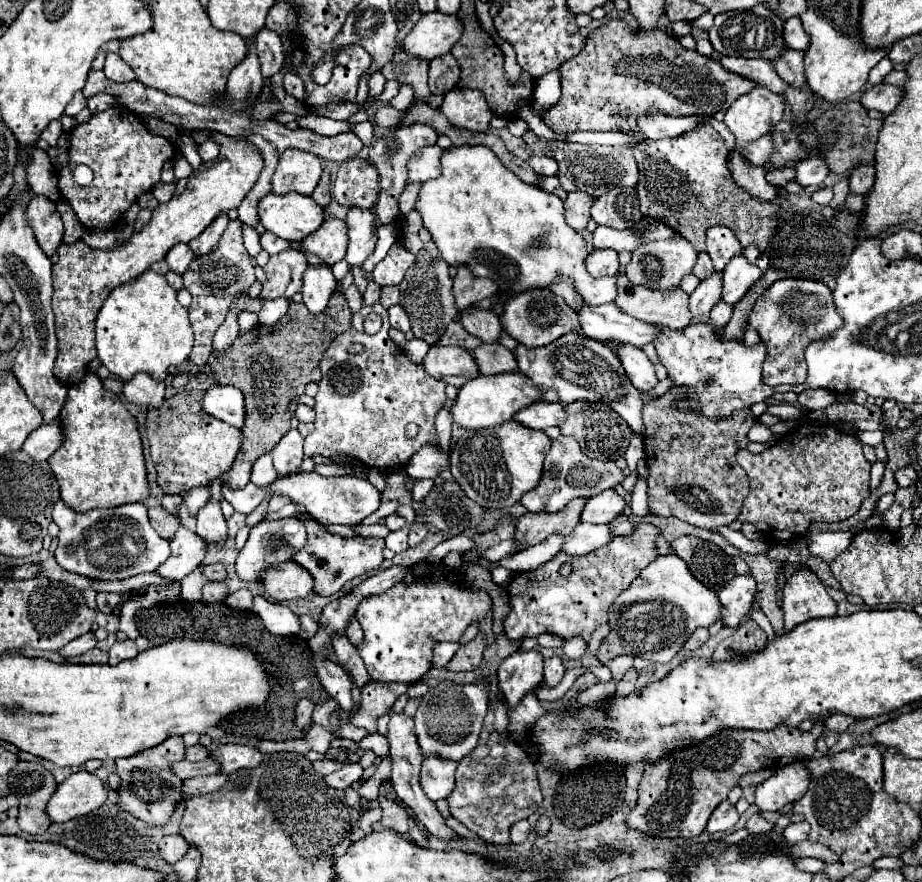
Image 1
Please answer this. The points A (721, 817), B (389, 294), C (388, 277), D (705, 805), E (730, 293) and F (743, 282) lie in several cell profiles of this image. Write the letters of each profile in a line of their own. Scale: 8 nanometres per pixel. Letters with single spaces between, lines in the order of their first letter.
A
B
C
D
E F

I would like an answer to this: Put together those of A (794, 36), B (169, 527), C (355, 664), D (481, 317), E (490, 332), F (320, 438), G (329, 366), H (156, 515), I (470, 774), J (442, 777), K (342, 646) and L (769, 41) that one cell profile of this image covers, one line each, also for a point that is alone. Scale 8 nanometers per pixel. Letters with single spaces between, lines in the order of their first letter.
A
B H
C K
D E
F G
I
J
L

